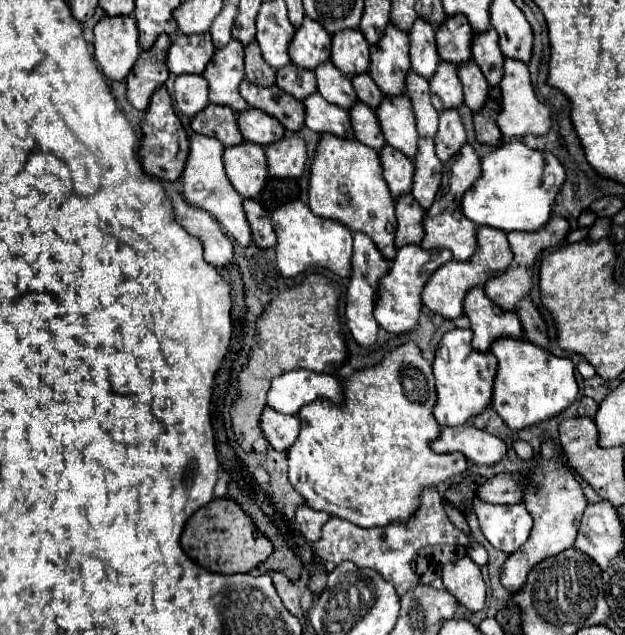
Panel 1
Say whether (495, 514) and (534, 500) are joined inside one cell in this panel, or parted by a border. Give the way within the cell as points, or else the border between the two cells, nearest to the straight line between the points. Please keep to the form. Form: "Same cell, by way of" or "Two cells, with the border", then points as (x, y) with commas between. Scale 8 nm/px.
Two cells, with the border (507, 555), (517, 551), (527, 541), (534, 525), (531, 514), (522, 502)

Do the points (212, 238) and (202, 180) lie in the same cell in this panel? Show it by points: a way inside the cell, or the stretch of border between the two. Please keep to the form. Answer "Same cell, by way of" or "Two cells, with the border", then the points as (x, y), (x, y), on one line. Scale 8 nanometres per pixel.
Two cells, with the border (179, 190), (187, 203), (210, 213), (219, 222), (222, 230), (235, 243)

